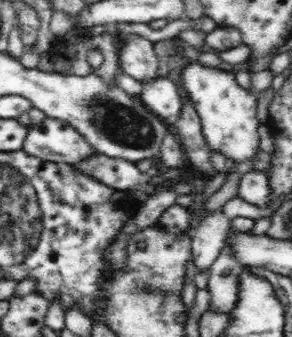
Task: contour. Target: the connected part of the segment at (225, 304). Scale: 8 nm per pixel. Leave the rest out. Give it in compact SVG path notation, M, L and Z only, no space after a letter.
M223 247L219 257L213 261L207 282L211 294L210 311L230 313L238 300L240 273L245 269L230 252L230 247Z

